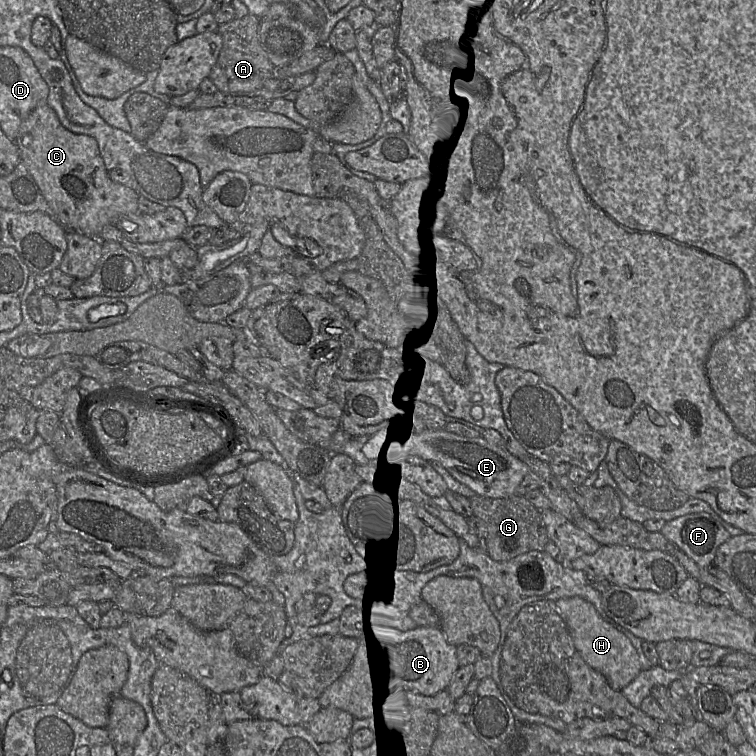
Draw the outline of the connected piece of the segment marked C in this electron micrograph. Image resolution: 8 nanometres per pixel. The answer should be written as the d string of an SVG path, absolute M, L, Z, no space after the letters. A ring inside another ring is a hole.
M48 104L36 108L22 122L15 143L20 152L20 162L25 165L41 194L54 211L54 219L67 231L89 238L98 238L104 226L108 224L115 226L119 216L140 213L139 194L111 180L97 141L91 136L75 134L66 129Z

